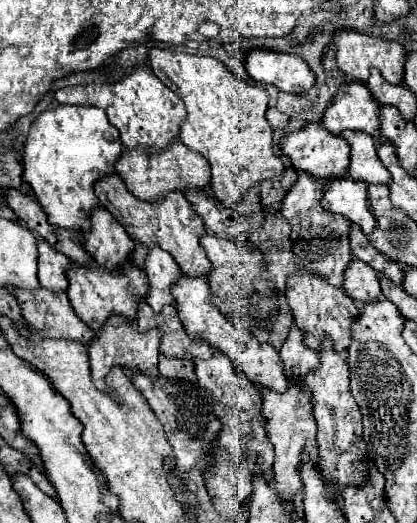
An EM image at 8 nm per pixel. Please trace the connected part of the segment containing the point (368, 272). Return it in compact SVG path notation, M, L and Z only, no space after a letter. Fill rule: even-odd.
M359 259L349 261L343 275L343 287L359 303L369 303L381 297L377 273L373 271L373 267Z

